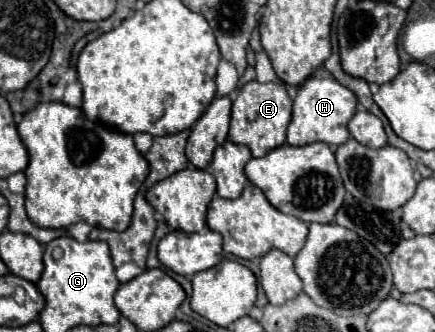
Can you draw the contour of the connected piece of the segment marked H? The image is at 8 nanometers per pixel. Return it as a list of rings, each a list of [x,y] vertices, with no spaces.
[[[311,76],[303,86],[297,88],[297,96],[293,100],[293,118],[287,128],[287,142],[291,146],[303,146],[311,142],[327,142],[327,144],[345,144],[351,138],[347,130],[347,122],[357,112],[357,96],[349,88],[341,86],[335,78],[317,78]]]

